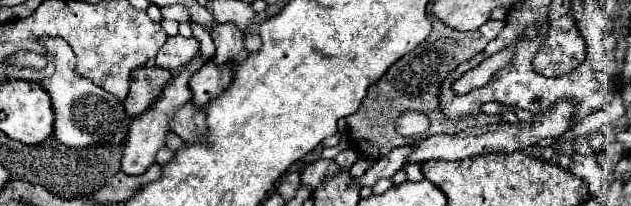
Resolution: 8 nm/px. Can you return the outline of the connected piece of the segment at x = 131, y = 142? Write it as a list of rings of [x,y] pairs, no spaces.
[[[191,23],[191,29],[193,29],[193,35],[195,35],[195,37],[199,39],[199,43],[201,43],[201,55],[195,57],[193,63],[185,65],[185,67],[163,87],[163,91],[159,93],[159,97],[155,99],[155,103],[151,103],[151,107],[149,107],[147,111],[143,111],[139,117],[135,117],[135,119],[131,121],[129,133],[127,133],[127,139],[125,139],[125,147],[123,147],[123,159],[121,159],[121,169],[123,169],[123,173],[127,173],[127,175],[141,175],[141,173],[145,173],[145,171],[155,163],[155,153],[165,145],[165,137],[167,137],[167,133],[169,133],[169,121],[171,121],[171,117],[175,115],[175,111],[177,111],[183,103],[191,101],[191,97],[193,97],[193,95],[191,95],[191,89],[189,89],[189,79],[191,79],[191,75],[193,75],[199,67],[203,67],[205,61],[213,59],[213,55],[215,55],[215,45],[213,45],[209,33],[207,33],[201,25],[197,25],[197,23]]]

